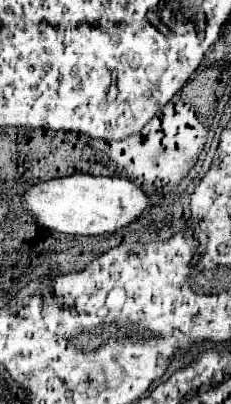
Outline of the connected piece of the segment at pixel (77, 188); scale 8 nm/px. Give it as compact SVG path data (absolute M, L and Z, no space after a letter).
M70 175L64 179L50 179L30 187L22 195L24 209L30 211L38 223L48 229L70 235L104 235L128 227L150 211L148 195L128 179L122 177L94 177Z

